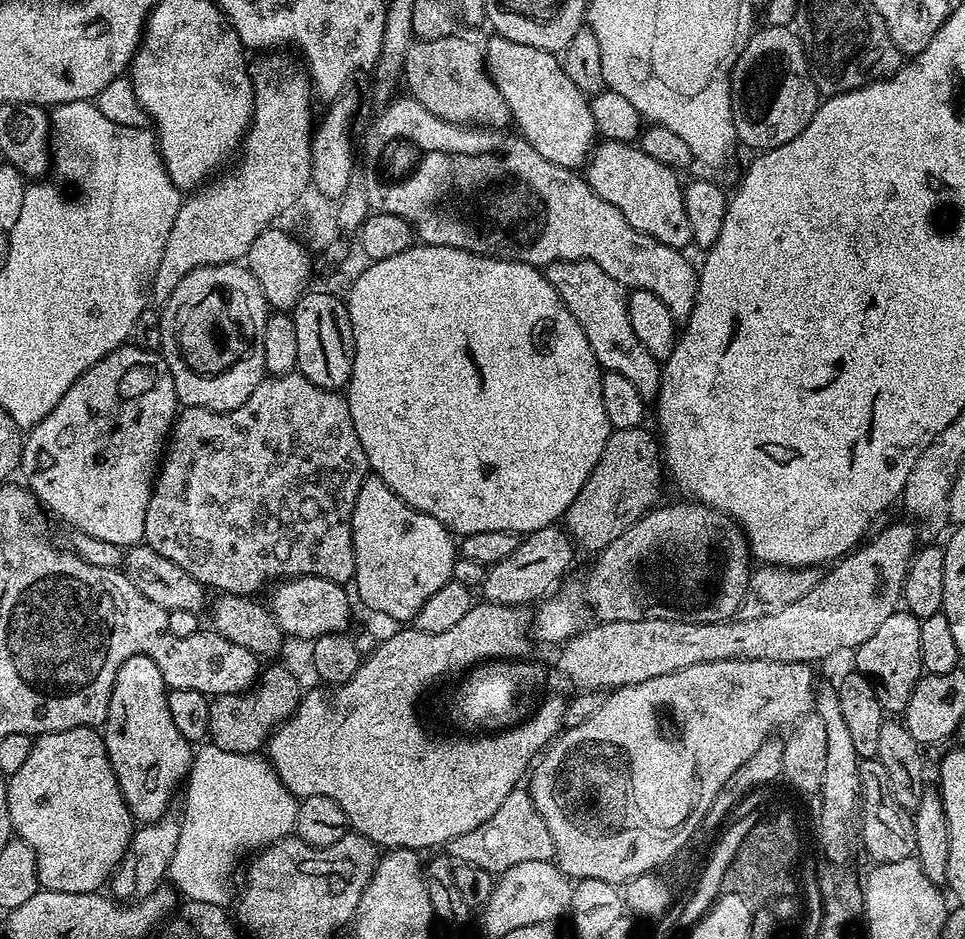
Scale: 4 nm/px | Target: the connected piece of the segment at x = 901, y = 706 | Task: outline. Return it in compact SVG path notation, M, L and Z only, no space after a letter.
M897 610L882 622L882 627L871 638L866 638L862 646L855 649L855 671L878 686L878 702L885 713L903 714L910 702L910 694L924 672L922 666L922 645L918 642L920 620L907 610Z

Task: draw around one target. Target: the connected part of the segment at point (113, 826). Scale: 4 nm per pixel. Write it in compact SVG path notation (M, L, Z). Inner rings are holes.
M75 728L37 736L26 762L18 774L7 777L6 783L12 830L34 850L41 889L66 894L100 892L128 852L134 831L132 814L106 754L103 735L94 728Z

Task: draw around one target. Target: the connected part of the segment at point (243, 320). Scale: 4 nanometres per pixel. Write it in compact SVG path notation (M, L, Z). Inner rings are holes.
M243 263L215 264L190 270L159 309L159 351L174 378L177 401L184 408L229 412L265 379L262 334L270 315L262 286Z

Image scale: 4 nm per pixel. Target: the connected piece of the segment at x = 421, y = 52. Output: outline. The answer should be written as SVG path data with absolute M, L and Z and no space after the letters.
M453 34L450 36L443 36L442 38L434 38L433 40L416 40L410 46L410 50L406 54L404 59L404 74L402 77L403 83L408 84L408 90L406 90L407 95L412 97L417 102L419 102L422 107L425 107L426 110L430 111L431 114L436 115L440 119L448 120L452 124L458 124L463 126L483 126L485 129L503 129L504 123L509 123L510 117L508 115L508 107L506 102L502 98L502 94L498 90L498 86L493 82L492 75L488 72L488 65L486 63L485 53L482 51L481 45L480 48L472 40L467 40L466 37L460 36L461 34Z

